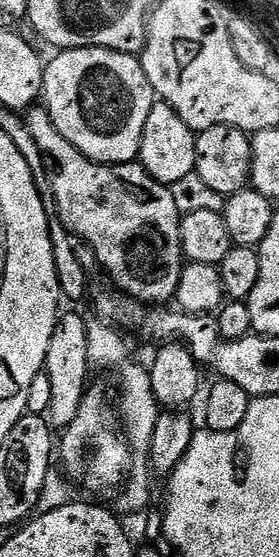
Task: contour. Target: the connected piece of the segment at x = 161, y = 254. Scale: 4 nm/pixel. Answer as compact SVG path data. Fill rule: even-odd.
M32 107L26 110L25 120L29 127L29 135L33 135L33 143L41 151L43 166L47 172L49 183L53 187L54 212L57 219L66 227L67 232L78 240L84 241L97 255L99 269L111 276L111 281L118 292L138 301L144 307L163 305L174 298L177 287L181 283L185 258L181 247L181 208L168 186L153 179L139 163L125 165L101 165L98 161L90 161L53 123L46 108Z

